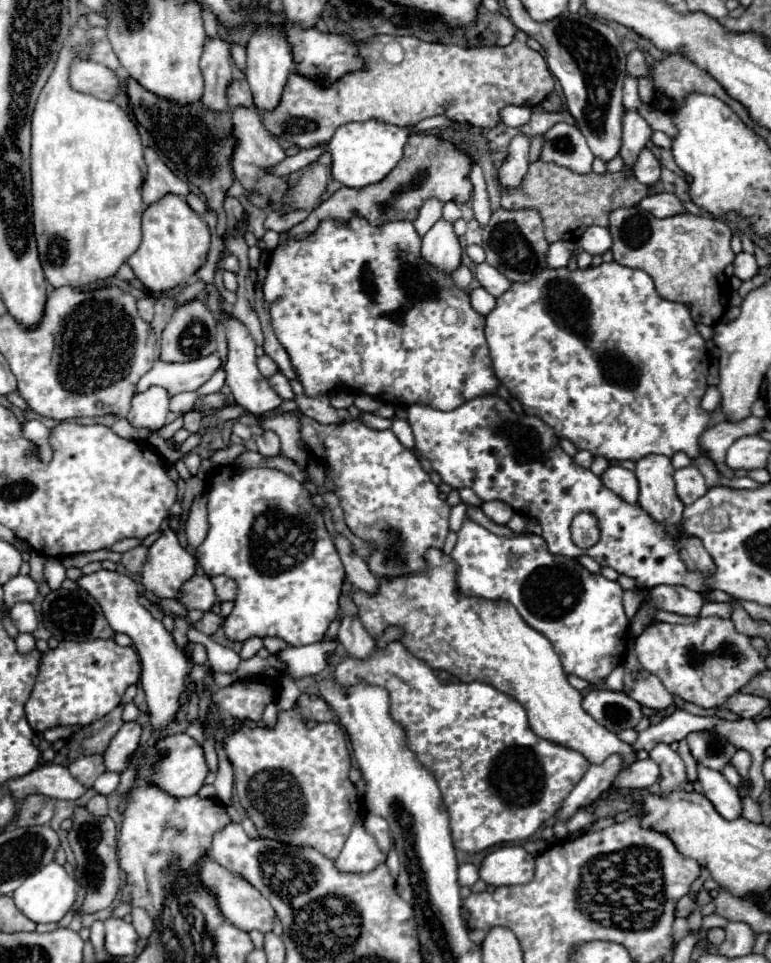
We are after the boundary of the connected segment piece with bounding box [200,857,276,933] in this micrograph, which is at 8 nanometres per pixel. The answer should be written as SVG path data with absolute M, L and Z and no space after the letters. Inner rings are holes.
M210 857L202 859L200 863L200 877L204 881L204 885L208 885L216 895L218 895L218 903L220 903L220 911L222 915L232 923L236 925L238 929L244 929L244 931L252 931L252 929L258 929L262 933L270 933L272 927L274 927L274 909L272 905L250 885L246 885L246 881L242 881L240 877L232 875L230 871L226 871L224 867L220 867L218 863L214 863Z

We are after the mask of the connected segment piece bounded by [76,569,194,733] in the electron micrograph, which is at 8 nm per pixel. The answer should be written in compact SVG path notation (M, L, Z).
M100 569L90 575L82 575L76 581L84 591L88 591L106 613L106 619L110 627L116 633L124 633L134 641L134 647L142 661L142 677L140 683L146 693L148 709L150 709L150 725L154 733L160 733L172 725L180 711L180 695L186 691L186 677L192 673L194 661L188 659L178 645L174 643L172 635L164 629L164 625L150 615L148 609L144 609L138 601L138 585L128 575L122 575L118 571L106 571Z

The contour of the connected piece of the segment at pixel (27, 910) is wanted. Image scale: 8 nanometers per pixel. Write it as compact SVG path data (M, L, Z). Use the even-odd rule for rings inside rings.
M52 861L34 875L30 875L12 895L16 907L34 923L58 923L72 907L76 899L76 881L66 873L62 865Z

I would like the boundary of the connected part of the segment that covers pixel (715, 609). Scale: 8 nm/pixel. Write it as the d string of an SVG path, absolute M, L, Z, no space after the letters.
M704 603L700 617L722 617L722 619L730 619L732 615L732 607L728 603Z

